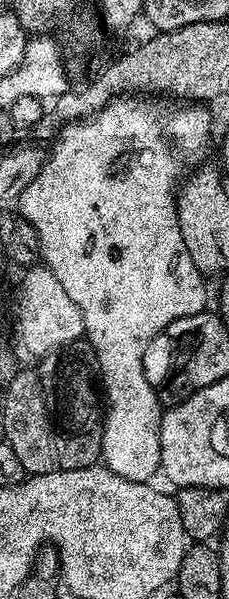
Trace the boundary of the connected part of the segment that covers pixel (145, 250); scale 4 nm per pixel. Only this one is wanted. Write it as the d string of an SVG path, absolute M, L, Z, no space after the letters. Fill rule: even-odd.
M134 94L119 95L108 106L104 106L94 116L86 120L79 120L66 125L57 133L52 147L42 164L36 178L28 183L22 195L16 201L20 206L22 219L27 220L38 232L40 246L42 247L40 256L45 267L56 274L56 279L60 281L60 286L64 286L68 298L80 306L80 314L84 318L86 327L84 336L91 346L94 347L96 357L96 367L100 373L100 383L104 389L104 400L108 407L104 412L106 425L102 435L102 458L101 463L120 478L129 480L141 480L143 482L153 481L159 475L162 463L160 462L160 426L162 425L163 409L160 407L160 396L150 385L150 380L146 377L146 364L142 361L142 355L146 352L150 340L154 340L162 331L169 329L180 318L191 316L203 311L206 304L206 284L202 271L192 262L192 254L188 254L188 246L184 246L184 234L180 234L180 222L178 221L178 202L176 199L176 184L174 179L182 172L182 160L178 156L202 156L206 152L206 147L210 144L210 112L209 107L198 102L182 102L179 108L173 108L170 104L165 104L162 100L145 100L142 96L130 96Z

